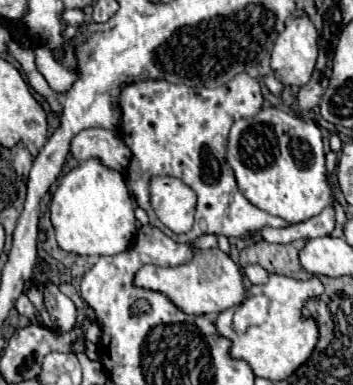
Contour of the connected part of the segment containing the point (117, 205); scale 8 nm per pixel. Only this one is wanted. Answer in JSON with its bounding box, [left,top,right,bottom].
[49,158,137,256]

